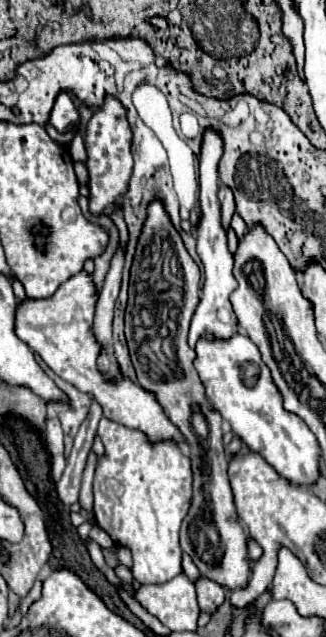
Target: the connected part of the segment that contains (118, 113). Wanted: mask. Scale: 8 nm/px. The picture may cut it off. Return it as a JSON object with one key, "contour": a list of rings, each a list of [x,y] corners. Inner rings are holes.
{"contour":[[[105,97],[105,105],[93,113],[89,127],[85,131],[85,147],[87,147],[87,169],[91,175],[91,211],[93,213],[111,213],[117,211],[117,205],[123,199],[125,183],[129,181],[131,169],[133,169],[133,157],[131,157],[131,129],[125,117],[123,105],[113,99]]]}

